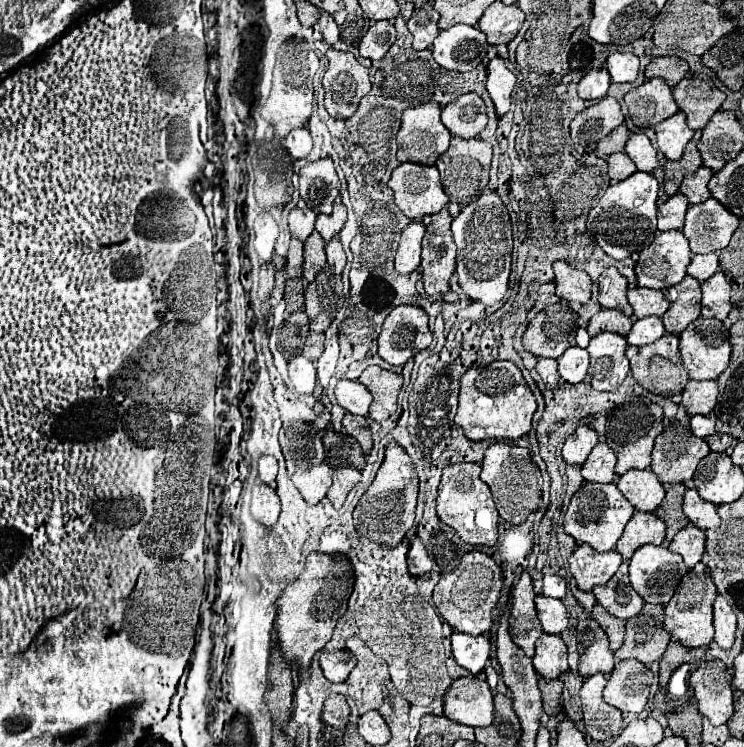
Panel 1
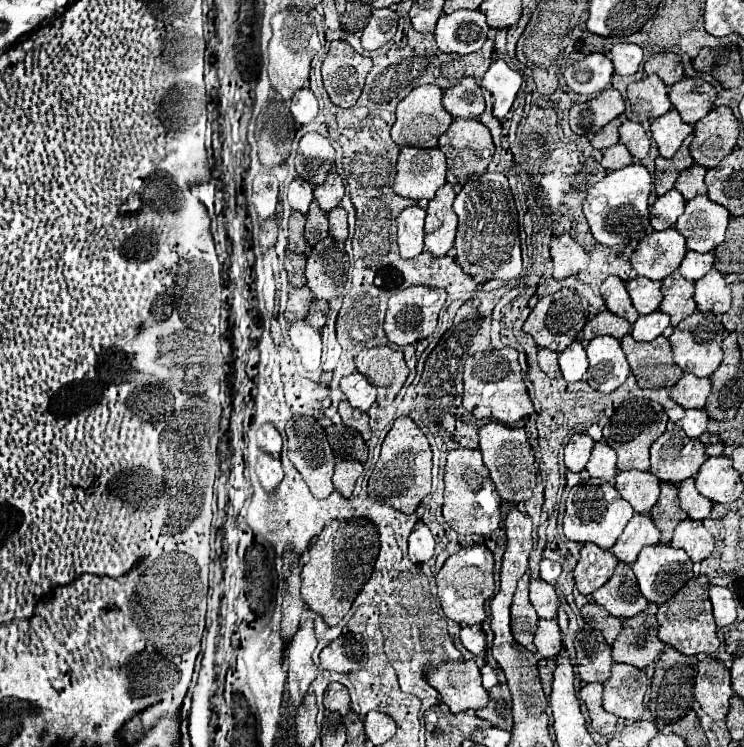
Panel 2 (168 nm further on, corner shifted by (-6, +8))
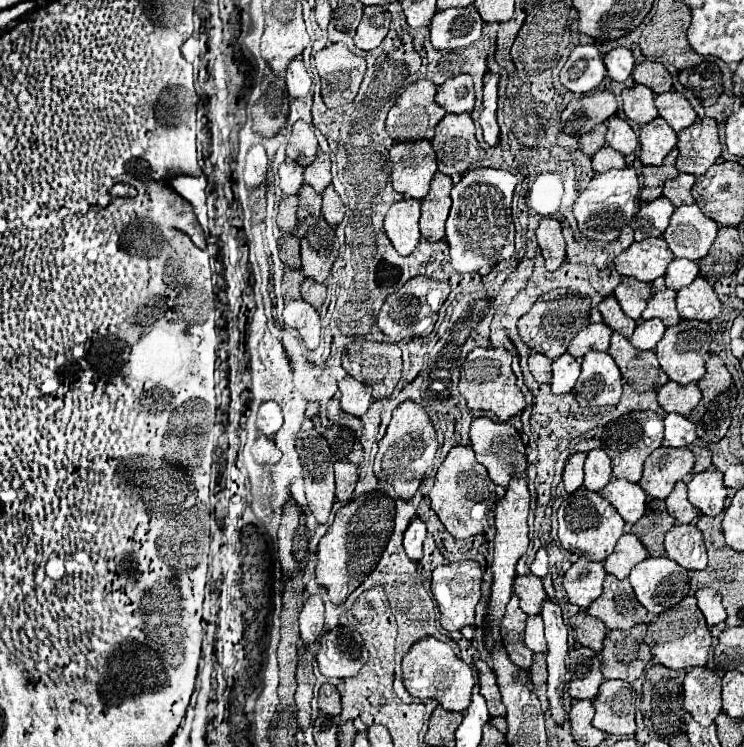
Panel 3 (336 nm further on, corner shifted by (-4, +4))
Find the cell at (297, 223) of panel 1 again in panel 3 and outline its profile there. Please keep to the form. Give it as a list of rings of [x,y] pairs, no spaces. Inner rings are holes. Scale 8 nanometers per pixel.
[[[286,158],[278,166],[278,172],[276,172],[278,186],[282,188],[282,192],[284,194],[298,194],[298,190],[302,186],[302,174],[304,174],[304,168],[298,162]]]

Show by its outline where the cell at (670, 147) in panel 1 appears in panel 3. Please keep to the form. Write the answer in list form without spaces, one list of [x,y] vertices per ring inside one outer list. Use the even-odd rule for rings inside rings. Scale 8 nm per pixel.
[[[654,118],[644,124],[638,132],[640,140],[640,162],[644,166],[660,166],[664,156],[676,146],[676,132],[668,126],[664,118]]]

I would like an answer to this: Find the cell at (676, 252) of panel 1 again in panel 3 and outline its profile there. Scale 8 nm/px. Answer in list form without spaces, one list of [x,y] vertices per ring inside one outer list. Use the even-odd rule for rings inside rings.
[[[646,238],[634,242],[628,250],[614,258],[614,268],[622,276],[632,276],[640,282],[652,282],[664,276],[668,264],[674,260],[670,248],[662,238]]]

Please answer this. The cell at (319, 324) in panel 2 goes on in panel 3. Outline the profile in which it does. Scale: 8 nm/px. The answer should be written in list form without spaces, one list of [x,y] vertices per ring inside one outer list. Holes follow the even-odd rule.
[[[304,278],[302,282],[302,298],[310,304],[314,304],[316,310],[320,310],[320,306],[324,304],[326,298],[326,286],[320,282],[314,282],[314,278]]]

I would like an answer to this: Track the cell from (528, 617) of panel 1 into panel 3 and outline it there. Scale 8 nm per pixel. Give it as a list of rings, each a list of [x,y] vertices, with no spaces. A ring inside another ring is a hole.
[[[510,598],[506,606],[506,614],[500,622],[500,636],[504,642],[504,648],[516,666],[528,670],[532,664],[532,652],[524,644],[524,626],[526,626],[526,614],[518,606],[518,598]]]

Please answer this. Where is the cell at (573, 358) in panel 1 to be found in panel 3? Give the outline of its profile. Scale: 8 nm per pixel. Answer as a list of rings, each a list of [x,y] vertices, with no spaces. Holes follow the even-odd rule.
[[[562,354],[552,362],[552,394],[566,394],[574,388],[576,380],[580,376],[580,362],[576,358],[570,358],[570,354]]]

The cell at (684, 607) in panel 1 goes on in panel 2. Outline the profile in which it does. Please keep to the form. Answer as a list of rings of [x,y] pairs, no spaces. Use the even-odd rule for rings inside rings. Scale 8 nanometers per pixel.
[[[700,574],[680,588],[664,606],[658,606],[658,638],[686,656],[696,654],[714,654],[720,646],[716,638],[716,624],[712,616],[712,604],[708,602],[708,576]]]

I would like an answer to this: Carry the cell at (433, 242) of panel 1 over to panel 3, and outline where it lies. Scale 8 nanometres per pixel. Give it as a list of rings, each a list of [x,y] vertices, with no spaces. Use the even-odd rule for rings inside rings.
[[[436,172],[430,182],[430,192],[422,200],[422,218],[420,218],[422,238],[430,242],[438,242],[444,238],[444,224],[450,210],[450,190],[452,178],[442,172]]]

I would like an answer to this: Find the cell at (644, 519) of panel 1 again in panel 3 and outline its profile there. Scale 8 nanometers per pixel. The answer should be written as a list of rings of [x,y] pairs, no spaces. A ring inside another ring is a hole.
[[[622,534],[614,552],[602,562],[604,570],[618,580],[626,580],[630,570],[642,562],[648,556],[648,550],[642,546],[642,542],[634,534]]]

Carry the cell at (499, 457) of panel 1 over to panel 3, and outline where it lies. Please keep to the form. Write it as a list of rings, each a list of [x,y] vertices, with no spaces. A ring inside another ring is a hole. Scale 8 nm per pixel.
[[[486,416],[474,418],[470,424],[470,446],[476,452],[476,460],[488,470],[488,476],[494,484],[506,488],[510,478],[526,468],[526,446],[520,440],[518,430],[508,422],[494,422]]]

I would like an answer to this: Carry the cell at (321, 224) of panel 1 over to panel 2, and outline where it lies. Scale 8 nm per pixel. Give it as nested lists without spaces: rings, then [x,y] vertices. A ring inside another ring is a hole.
[[[330,172],[326,184],[314,188],[314,198],[316,198],[316,202],[320,204],[320,208],[328,214],[330,210],[334,210],[334,208],[342,202],[344,192],[346,192],[346,190],[344,190],[342,178],[340,178],[336,172]]]

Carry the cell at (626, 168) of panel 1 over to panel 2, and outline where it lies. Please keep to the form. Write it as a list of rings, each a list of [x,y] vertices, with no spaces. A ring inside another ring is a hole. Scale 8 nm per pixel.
[[[618,142],[618,144],[604,150],[602,166],[606,170],[620,170],[620,168],[632,164],[632,162],[634,162],[634,158],[632,158],[632,154],[626,150],[626,146],[622,142]]]

